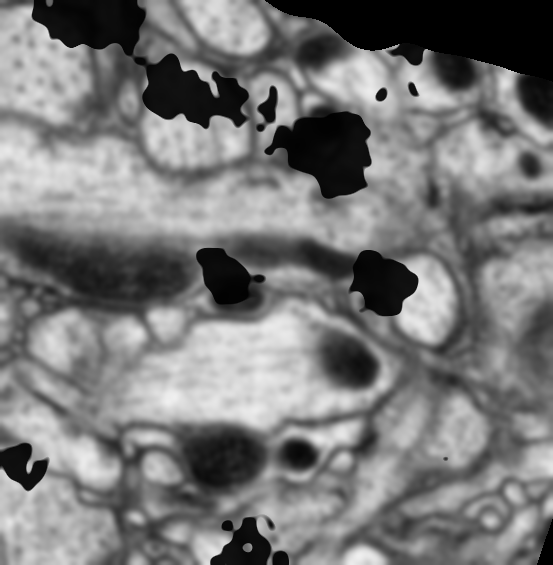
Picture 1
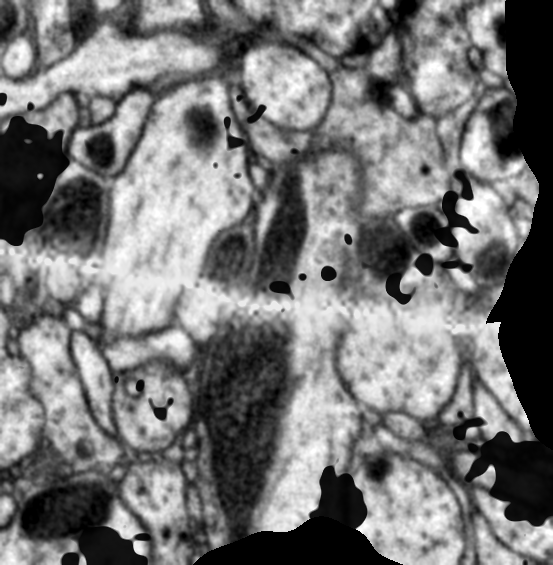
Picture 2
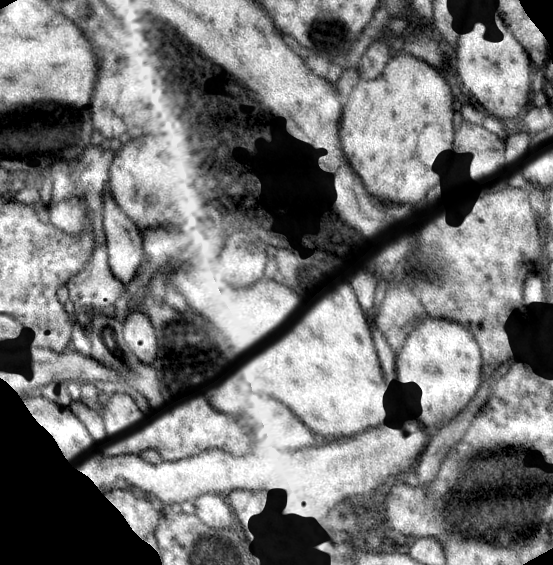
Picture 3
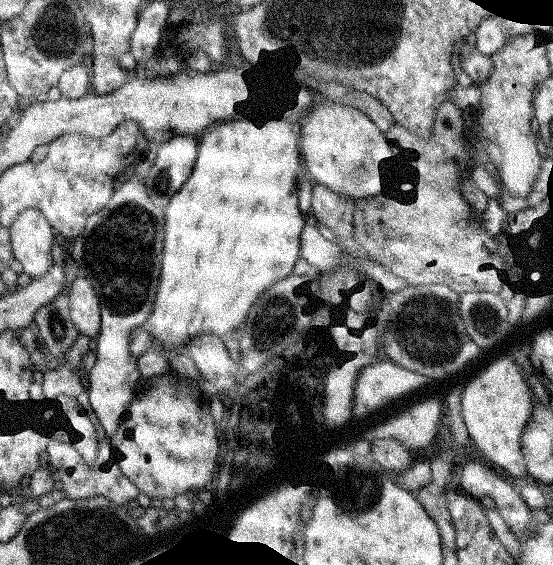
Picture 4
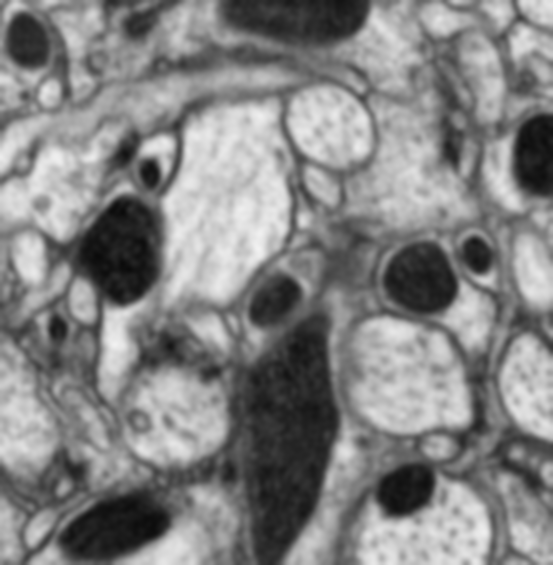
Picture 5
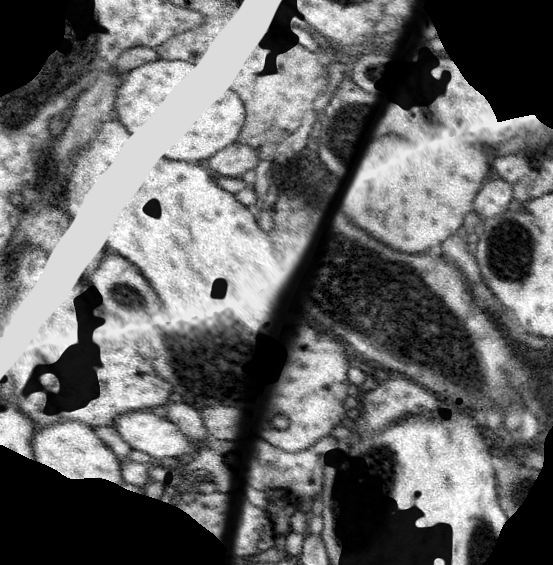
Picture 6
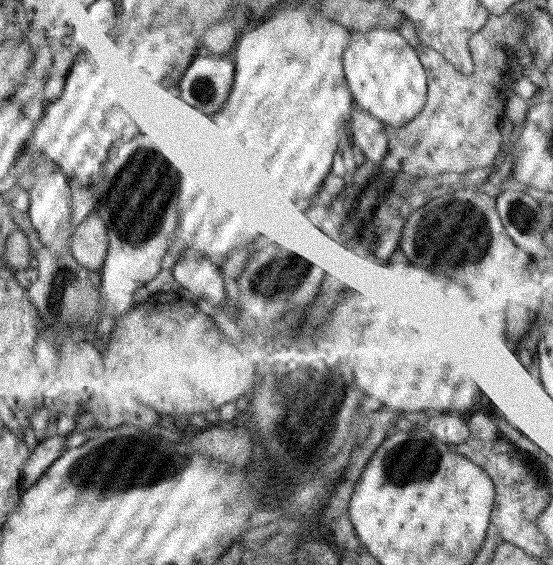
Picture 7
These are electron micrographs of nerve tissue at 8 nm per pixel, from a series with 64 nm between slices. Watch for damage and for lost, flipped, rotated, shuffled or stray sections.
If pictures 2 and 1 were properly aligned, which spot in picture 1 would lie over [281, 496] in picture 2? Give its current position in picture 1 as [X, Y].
[24, 192]

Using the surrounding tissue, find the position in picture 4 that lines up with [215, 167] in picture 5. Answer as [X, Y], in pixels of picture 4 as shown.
[229, 182]

